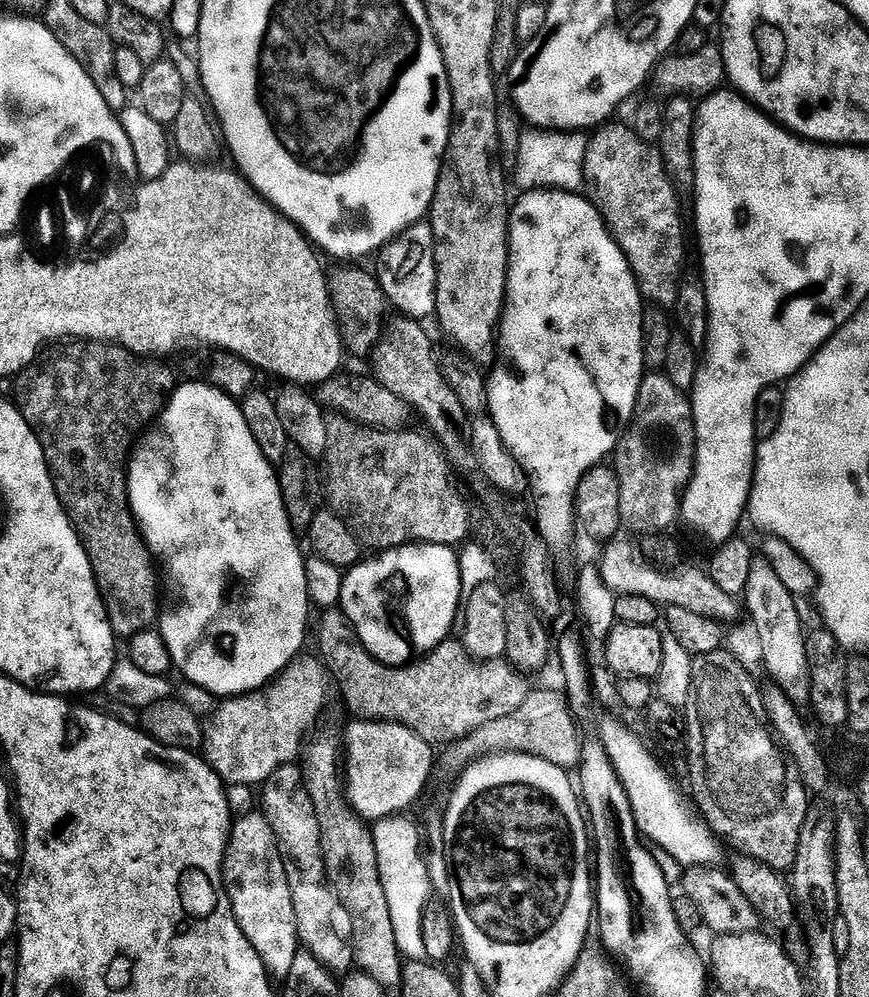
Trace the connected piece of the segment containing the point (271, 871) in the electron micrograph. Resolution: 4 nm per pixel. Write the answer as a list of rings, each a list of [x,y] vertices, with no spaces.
[[[252,812],[235,821],[228,837],[228,847],[224,850],[224,888],[234,910],[234,918],[246,934],[250,946],[262,958],[269,976],[277,981],[284,980],[296,968],[296,955],[302,952],[299,938],[298,922],[294,914],[294,898],[292,897],[292,881],[290,868],[282,855],[280,839],[276,837],[276,831],[272,829],[272,823],[267,815]]]

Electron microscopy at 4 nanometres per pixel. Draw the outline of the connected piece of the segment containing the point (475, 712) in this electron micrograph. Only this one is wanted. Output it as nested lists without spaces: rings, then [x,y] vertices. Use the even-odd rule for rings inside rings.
[[[328,610],[323,613],[324,617],[320,620],[320,653],[318,653],[319,659],[327,668],[327,672],[332,676],[335,681],[335,687],[338,689],[339,695],[344,695],[344,704],[353,712],[353,717],[362,720],[378,720],[385,724],[401,724],[406,726],[410,730],[414,730],[414,734],[418,734],[423,740],[427,740],[429,744],[433,746],[452,746],[456,743],[455,740],[460,740],[463,736],[468,736],[471,732],[476,732],[483,729],[490,724],[496,724],[500,720],[505,720],[507,716],[513,716],[528,698],[530,691],[530,685],[527,684],[525,677],[521,675],[511,664],[505,662],[503,659],[490,660],[481,663],[479,667],[473,665],[470,661],[470,657],[467,651],[465,651],[463,643],[459,639],[449,638],[444,641],[443,644],[439,644],[433,652],[427,653],[423,658],[417,659],[415,662],[403,667],[403,668],[389,668],[388,665],[382,663],[381,660],[375,660],[372,655],[366,650],[366,646],[358,638],[358,634],[352,628],[352,623],[346,618],[346,614],[343,610]]]

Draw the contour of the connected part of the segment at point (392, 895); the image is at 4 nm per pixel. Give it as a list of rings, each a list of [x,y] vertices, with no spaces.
[[[397,814],[379,821],[376,842],[378,870],[382,874],[382,898],[389,903],[390,917],[400,955],[409,961],[419,961],[425,955],[424,923],[429,911],[428,899],[432,896],[433,877],[425,864],[422,851],[422,828],[404,814]]]

